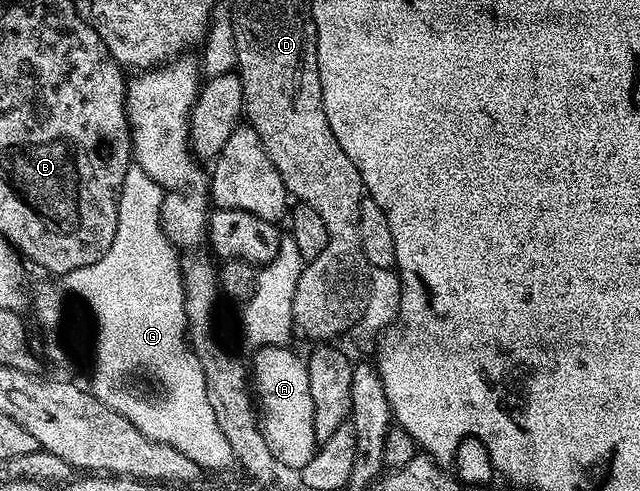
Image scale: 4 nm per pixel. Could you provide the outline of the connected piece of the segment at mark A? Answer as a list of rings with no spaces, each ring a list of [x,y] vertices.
[[[265,345],[256,347],[249,362],[249,383],[254,399],[258,426],[274,459],[294,470],[300,470],[313,455],[317,441],[314,436],[314,401],[311,400],[307,364],[291,352],[290,347]]]

